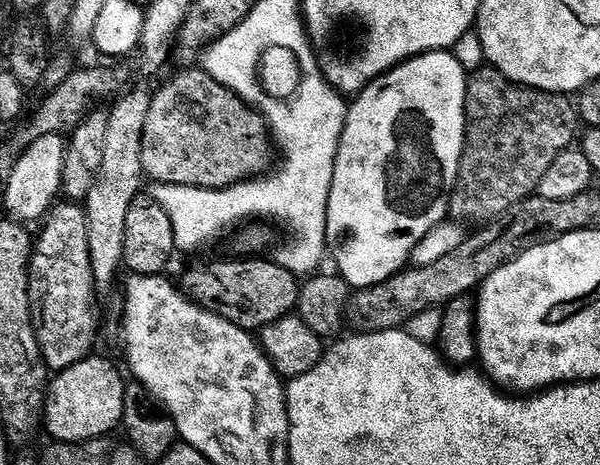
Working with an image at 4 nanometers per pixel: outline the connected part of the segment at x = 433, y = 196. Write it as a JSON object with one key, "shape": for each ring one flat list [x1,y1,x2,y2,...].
{"shape":[[449,51,422,53,419,57,410,57,400,65,390,69,384,77,372,81,366,89,356,94,349,113,344,114,345,126,341,129,341,138,337,144,337,154,333,163,333,178,329,188,329,202,325,208,325,240,331,250,331,261,337,264,336,272,345,281,352,282,353,277,365,279,384,279,393,277,406,268,413,249,434,229,440,221,446,220,451,205,451,186,456,182,457,170,461,167,461,156,465,150,465,92,469,86,467,71,459,63,456,55]]}

